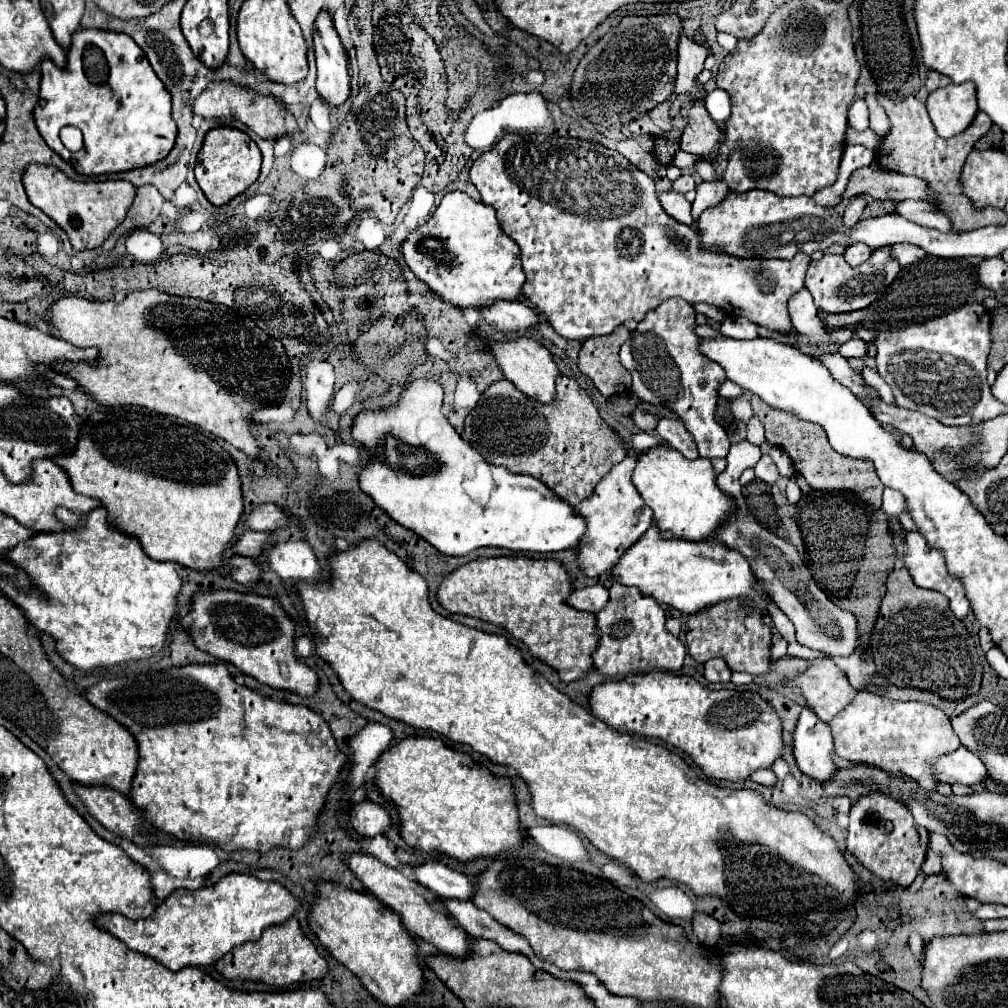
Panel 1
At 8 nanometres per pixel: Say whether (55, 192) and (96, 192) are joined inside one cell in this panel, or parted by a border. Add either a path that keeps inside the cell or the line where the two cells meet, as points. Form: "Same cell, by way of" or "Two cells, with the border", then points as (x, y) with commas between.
Same cell, by way of (75, 188)

